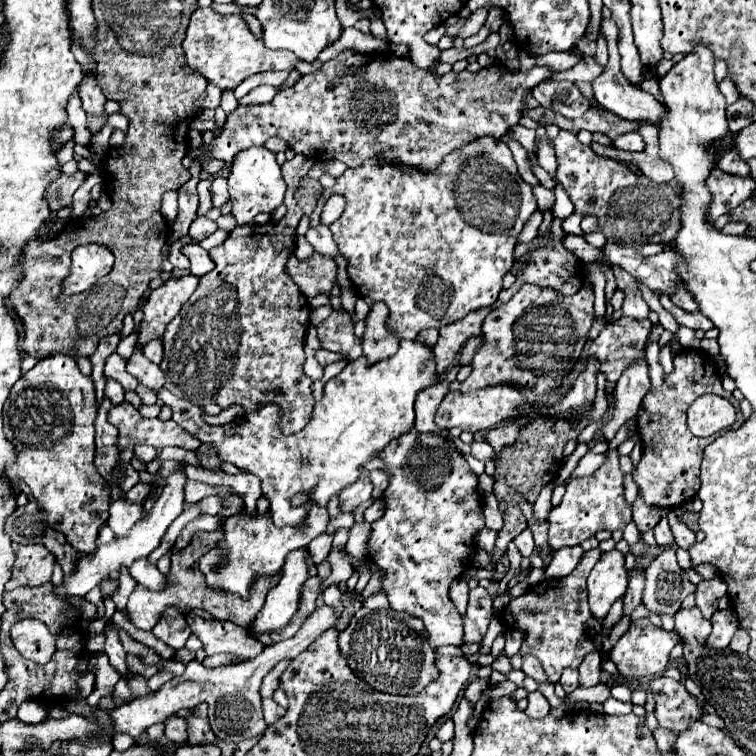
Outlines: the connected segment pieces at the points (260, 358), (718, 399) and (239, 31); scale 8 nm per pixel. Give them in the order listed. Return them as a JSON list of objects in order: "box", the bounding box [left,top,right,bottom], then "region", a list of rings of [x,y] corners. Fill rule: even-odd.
[{"box":[161,156,313,436],"region":[[[295,156],[281,166],[283,178],[287,184],[285,206],[287,214],[283,220],[271,220],[263,226],[247,224],[237,226],[229,238],[213,248],[209,254],[215,262],[215,268],[199,278],[199,286],[193,296],[183,304],[179,314],[167,324],[163,334],[165,356],[161,370],[165,374],[165,388],[175,396],[193,400],[193,404],[203,406],[203,402],[215,402],[221,408],[239,404],[245,414],[257,412],[263,404],[277,404],[281,408],[281,432],[285,436],[295,434],[307,426],[313,412],[313,380],[303,372],[305,364],[305,332],[309,326],[309,306],[307,298],[301,294],[297,284],[287,276],[285,262],[293,254],[295,246],[295,228],[301,218],[301,208],[293,198],[299,180],[309,172],[313,160],[309,156]]]},{"box":[687,393,735,436],"region":[[[709,393],[692,402],[687,412],[687,426],[695,436],[711,436],[735,422],[733,404],[722,396]]]},{"box":[183,8,299,90],"region":[[[199,8],[189,22],[187,36],[183,40],[183,50],[187,64],[193,72],[205,76],[209,82],[219,86],[221,90],[235,90],[239,82],[245,78],[267,72],[267,70],[293,70],[295,62],[299,62],[293,54],[285,56],[287,52],[277,52],[265,48],[261,40],[257,40],[247,22],[239,16],[225,16],[215,12],[213,8]]]}]

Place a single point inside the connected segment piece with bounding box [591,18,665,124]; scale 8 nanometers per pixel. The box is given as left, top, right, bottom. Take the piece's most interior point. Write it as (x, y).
(612, 91)

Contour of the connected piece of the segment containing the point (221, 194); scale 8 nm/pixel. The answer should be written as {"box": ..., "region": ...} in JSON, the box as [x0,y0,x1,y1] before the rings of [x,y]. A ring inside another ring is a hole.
{"box":[209,178,229,208],"region":[[[215,178],[209,190],[211,190],[211,200],[213,200],[213,206],[221,208],[221,206],[223,206],[223,204],[229,200],[227,180],[225,180],[225,178]]]}

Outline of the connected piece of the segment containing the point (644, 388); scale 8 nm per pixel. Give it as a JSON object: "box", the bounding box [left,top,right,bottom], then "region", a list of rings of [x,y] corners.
{"box":[601,360,651,442],"region":[[[641,360],[641,364],[635,364],[625,372],[625,376],[619,378],[615,390],[613,390],[613,412],[609,420],[601,426],[601,438],[607,442],[615,436],[615,432],[631,418],[637,416],[637,408],[641,406],[643,396],[649,392],[651,380],[649,380],[649,368],[647,362]]]}

